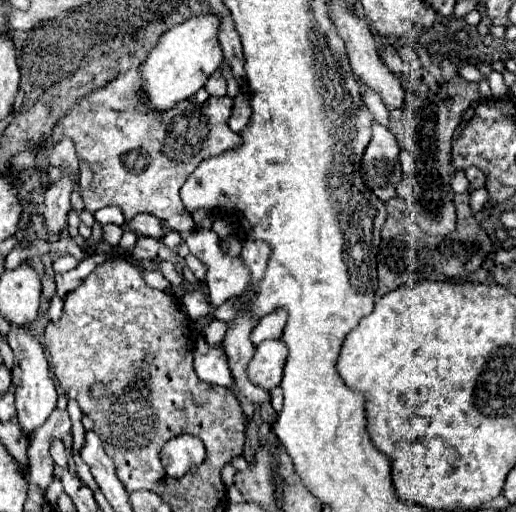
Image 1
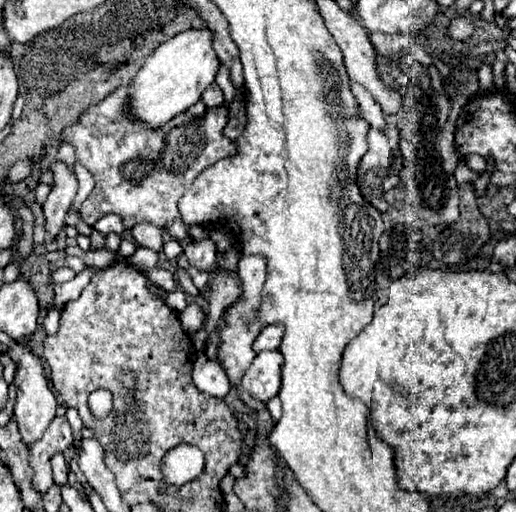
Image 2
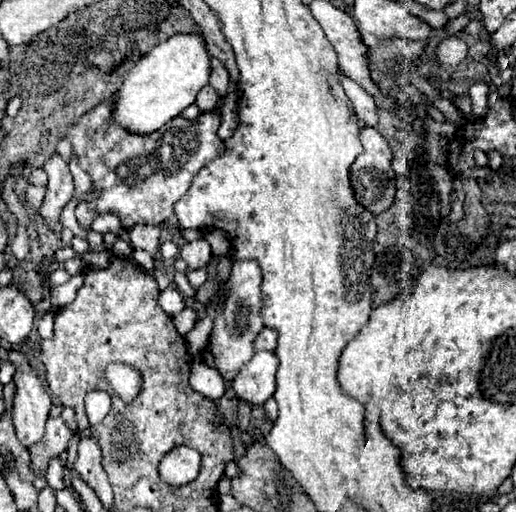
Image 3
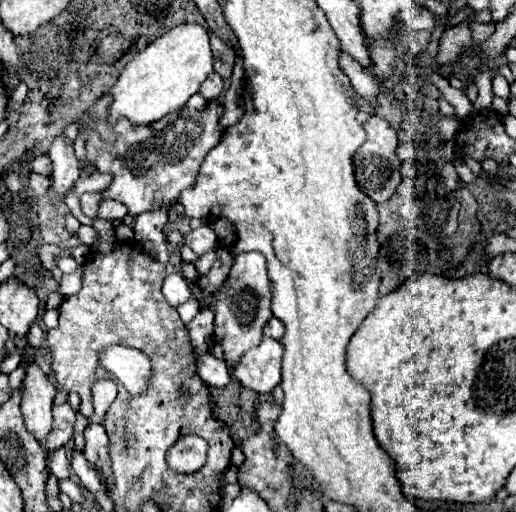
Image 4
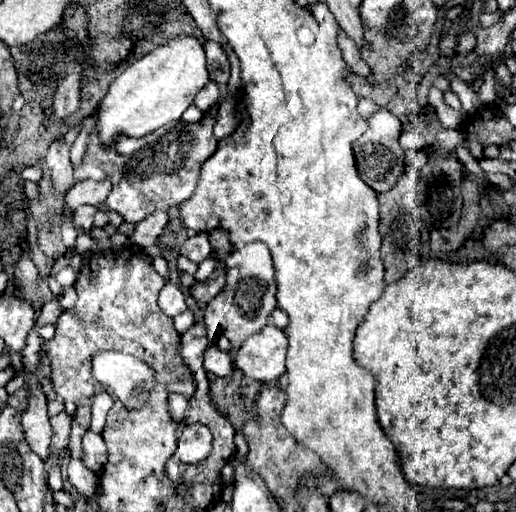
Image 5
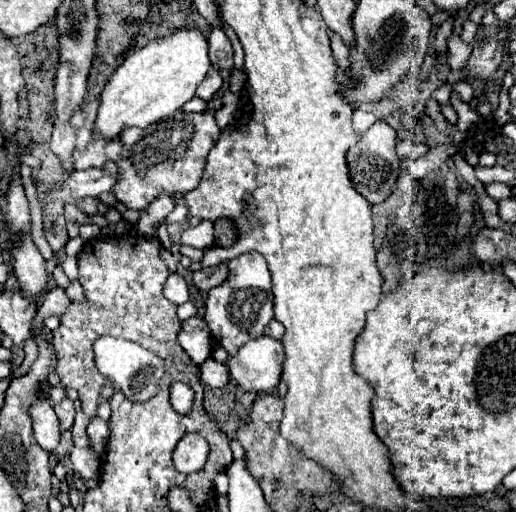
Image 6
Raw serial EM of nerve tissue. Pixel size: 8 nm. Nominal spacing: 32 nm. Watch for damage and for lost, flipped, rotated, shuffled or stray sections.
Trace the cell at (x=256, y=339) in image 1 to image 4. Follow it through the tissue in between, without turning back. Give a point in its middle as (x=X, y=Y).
(x=275, y=329)

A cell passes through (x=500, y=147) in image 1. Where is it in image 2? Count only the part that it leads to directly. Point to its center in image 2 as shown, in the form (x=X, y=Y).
(x=489, y=129)

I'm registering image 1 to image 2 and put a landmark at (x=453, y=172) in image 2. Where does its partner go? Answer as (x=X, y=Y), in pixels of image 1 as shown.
(x=452, y=182)

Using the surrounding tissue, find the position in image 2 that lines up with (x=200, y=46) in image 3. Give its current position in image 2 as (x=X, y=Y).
(x=205, y=44)

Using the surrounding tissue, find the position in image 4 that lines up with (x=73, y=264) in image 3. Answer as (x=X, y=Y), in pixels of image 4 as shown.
(x=79, y=252)

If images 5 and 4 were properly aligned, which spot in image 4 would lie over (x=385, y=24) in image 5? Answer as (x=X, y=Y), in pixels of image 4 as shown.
(x=381, y=35)

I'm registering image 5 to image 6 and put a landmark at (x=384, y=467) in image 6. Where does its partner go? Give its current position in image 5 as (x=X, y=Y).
(x=388, y=456)

